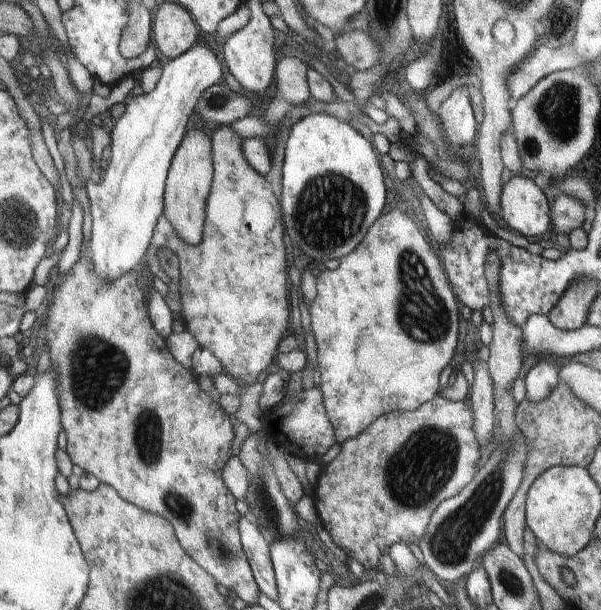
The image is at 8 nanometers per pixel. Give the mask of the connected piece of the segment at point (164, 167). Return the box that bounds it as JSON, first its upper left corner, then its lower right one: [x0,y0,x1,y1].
[87,43,225,281]

